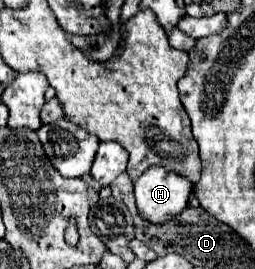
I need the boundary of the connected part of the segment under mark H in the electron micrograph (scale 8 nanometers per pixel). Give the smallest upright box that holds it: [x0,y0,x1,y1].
[135,166,191,222]

